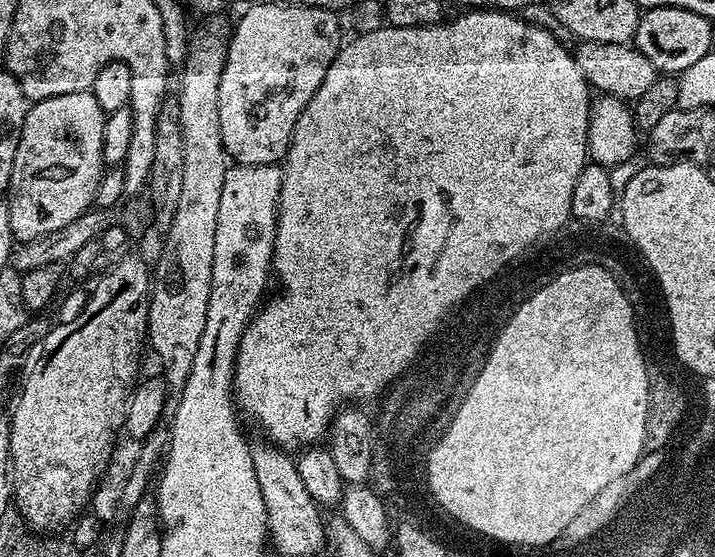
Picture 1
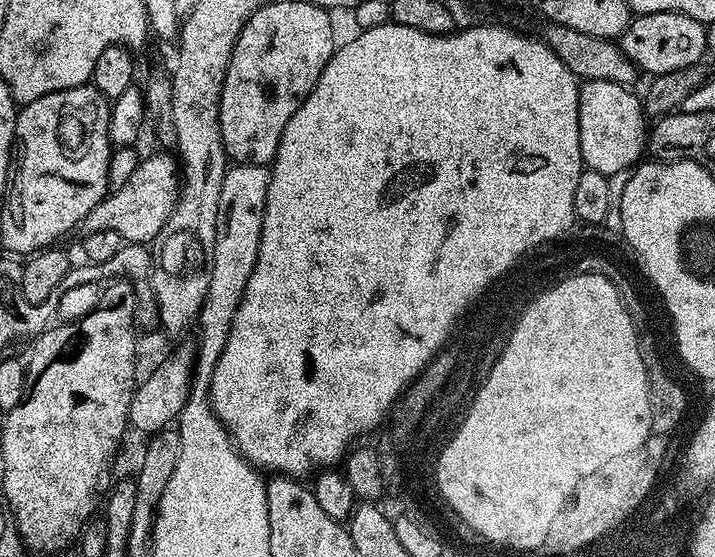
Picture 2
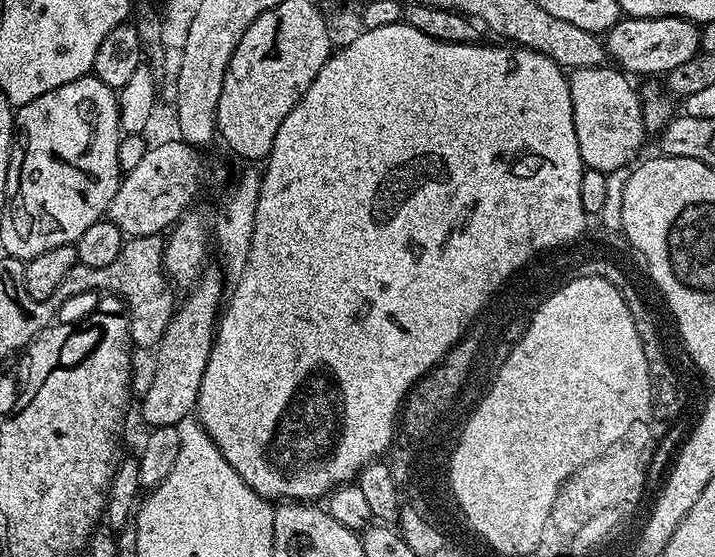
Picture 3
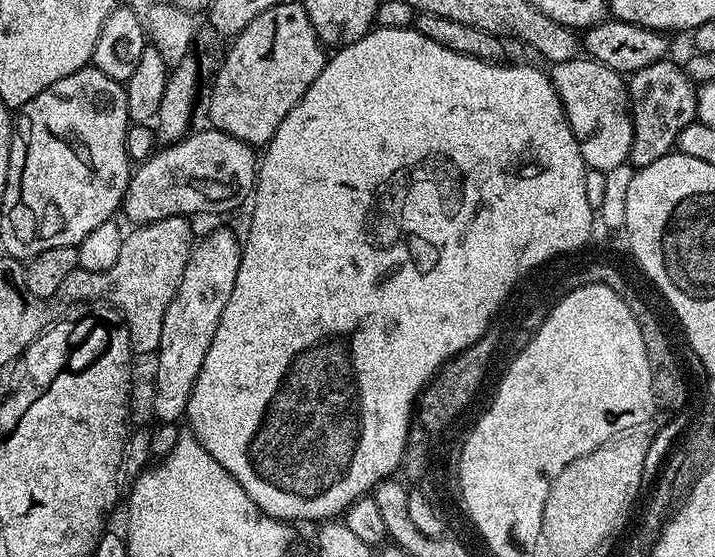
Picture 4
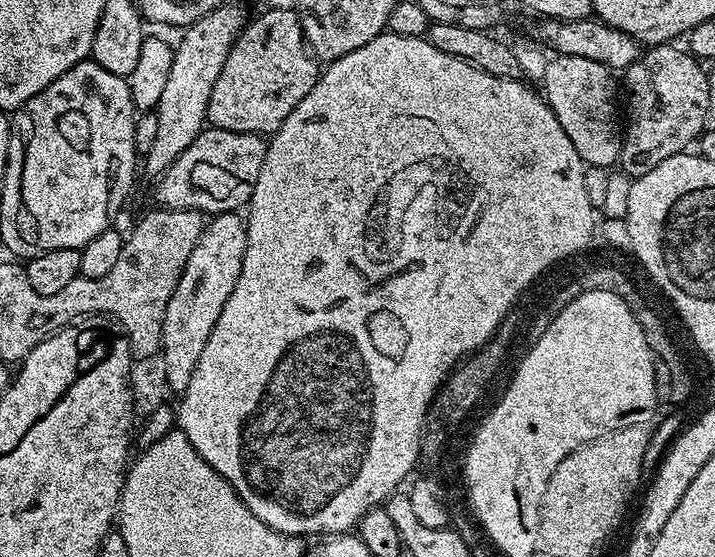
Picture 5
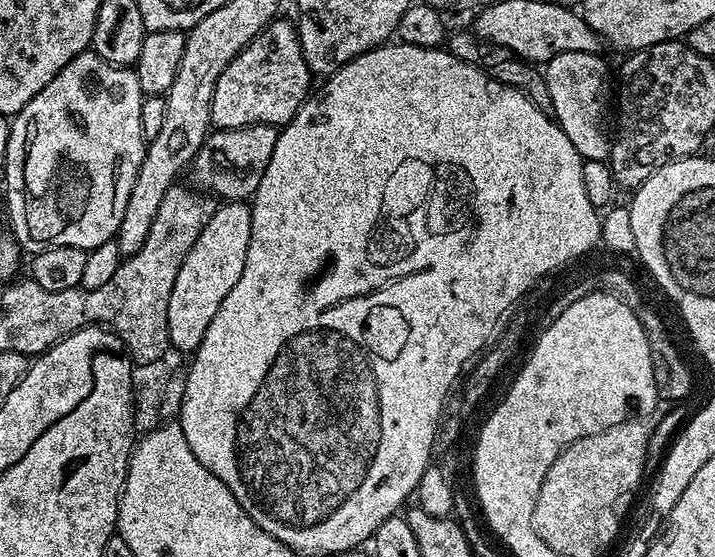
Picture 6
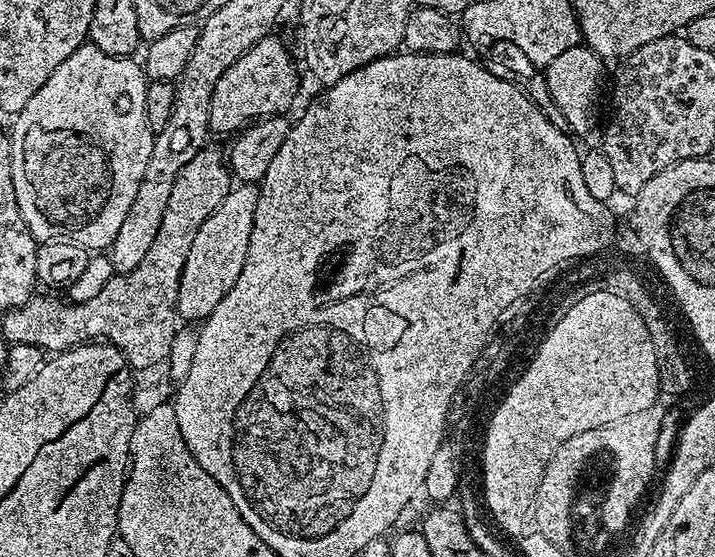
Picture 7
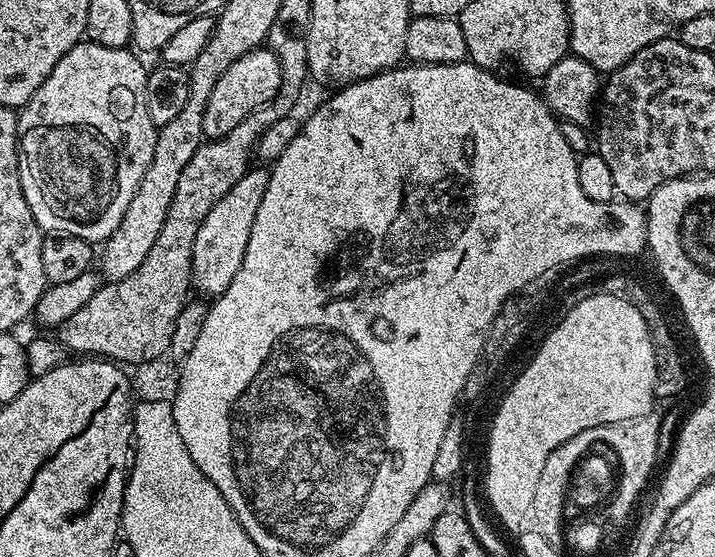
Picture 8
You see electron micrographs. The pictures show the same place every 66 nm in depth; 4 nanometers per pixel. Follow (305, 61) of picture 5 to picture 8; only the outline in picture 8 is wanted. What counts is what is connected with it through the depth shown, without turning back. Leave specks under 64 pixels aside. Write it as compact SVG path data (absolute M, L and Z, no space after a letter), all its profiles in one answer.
M261 46L242 54L242 58L238 58L238 62L234 62L230 70L226 70L226 74L218 78L218 82L214 82L214 90L210 90L206 110L202 113L202 130L205 137L217 140L230 134L230 130L234 130L234 126L238 126L242 118L254 114L254 110L268 104L280 93L281 82L280 59L273 54L271 48Z

